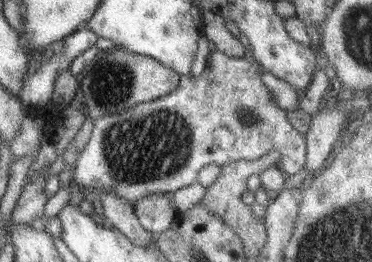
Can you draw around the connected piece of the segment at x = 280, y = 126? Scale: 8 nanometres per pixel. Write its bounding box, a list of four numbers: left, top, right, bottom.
[73,50,306,205]

